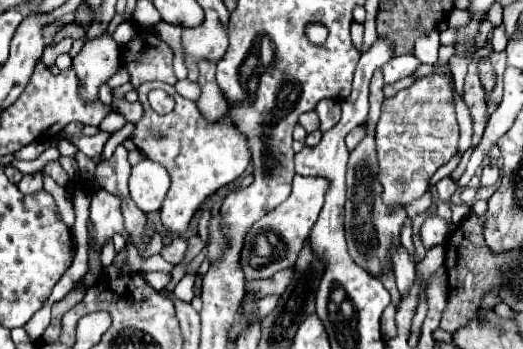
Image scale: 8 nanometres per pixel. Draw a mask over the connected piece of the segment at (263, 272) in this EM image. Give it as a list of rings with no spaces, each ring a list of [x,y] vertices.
[[[295,176],[293,178],[293,192],[291,196],[265,214],[261,220],[257,220],[245,234],[243,250],[241,250],[241,270],[245,274],[245,280],[257,280],[257,278],[271,278],[275,272],[283,268],[291,268],[297,260],[297,254],[301,252],[313,224],[317,222],[317,216],[323,208],[325,192],[329,188],[329,182],[325,178],[313,178],[313,176]]]

